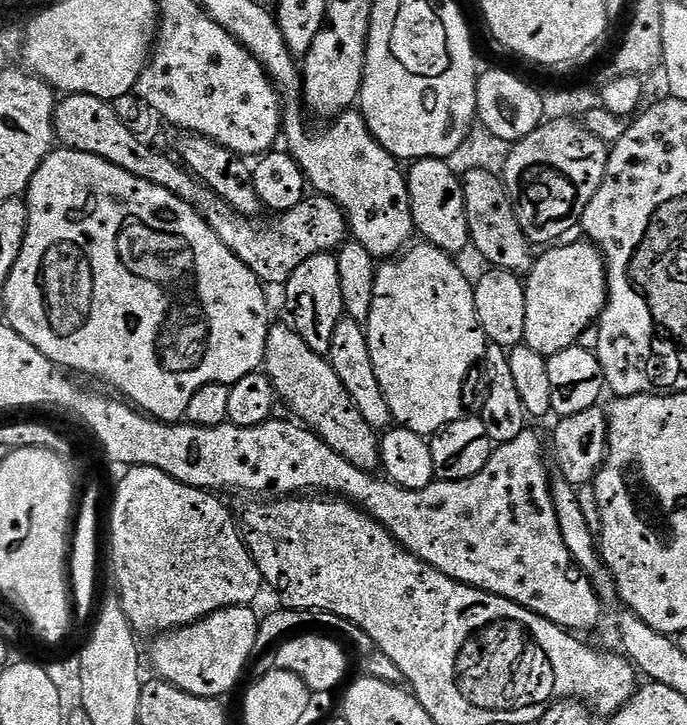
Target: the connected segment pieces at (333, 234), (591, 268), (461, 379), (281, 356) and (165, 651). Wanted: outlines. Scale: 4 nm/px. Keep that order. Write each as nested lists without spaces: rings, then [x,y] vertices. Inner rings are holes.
[[[77,92],[65,95],[56,106],[56,139],[63,147],[73,148],[86,154],[94,154],[138,178],[170,190],[182,202],[186,202],[207,222],[210,230],[230,249],[265,286],[287,285],[288,280],[306,262],[318,254],[335,253],[344,247],[350,236],[348,220],[335,200],[319,194],[305,195],[294,210],[277,212],[271,217],[272,224],[265,218],[253,218],[238,214],[214,190],[197,180],[187,168],[175,159],[163,156],[144,140],[132,133],[132,128],[115,112],[113,105],[102,98]]]
[[[569,242],[561,243],[559,246],[549,247],[547,250],[535,257],[532,265],[532,271],[527,273],[524,280],[524,293],[526,294],[526,330],[524,331],[524,343],[530,346],[530,350],[538,350],[538,354],[543,356],[553,356],[558,354],[562,350],[573,347],[579,341],[580,335],[587,330],[587,328],[593,327],[599,321],[602,310],[605,304],[608,303],[608,273],[606,271],[606,265],[603,256],[600,255],[600,249],[591,242],[583,242],[584,244],[568,244]]]
[[[416,242],[399,258],[381,263],[376,270],[374,302],[370,302],[366,321],[374,374],[382,386],[382,394],[386,394],[386,402],[390,402],[393,421],[425,438],[435,436],[465,415],[464,383],[472,367],[487,357],[490,343],[478,318],[473,281],[468,281],[467,274],[452,260],[455,259],[438,246]]]
[[[273,323],[268,330],[268,341],[264,351],[263,367],[266,375],[276,388],[277,397],[288,403],[299,423],[311,428],[316,435],[330,446],[330,450],[338,450],[346,462],[354,462],[363,472],[375,473],[381,467],[380,437],[381,433],[362,418],[358,406],[354,406],[354,398],[350,398],[350,390],[342,386],[342,378],[334,374],[334,366],[327,356],[319,356],[297,334],[296,329],[287,323]]]
[[[252,606],[218,610],[185,628],[174,628],[151,641],[155,675],[168,684],[186,690],[186,694],[224,698],[253,659],[261,617]]]

